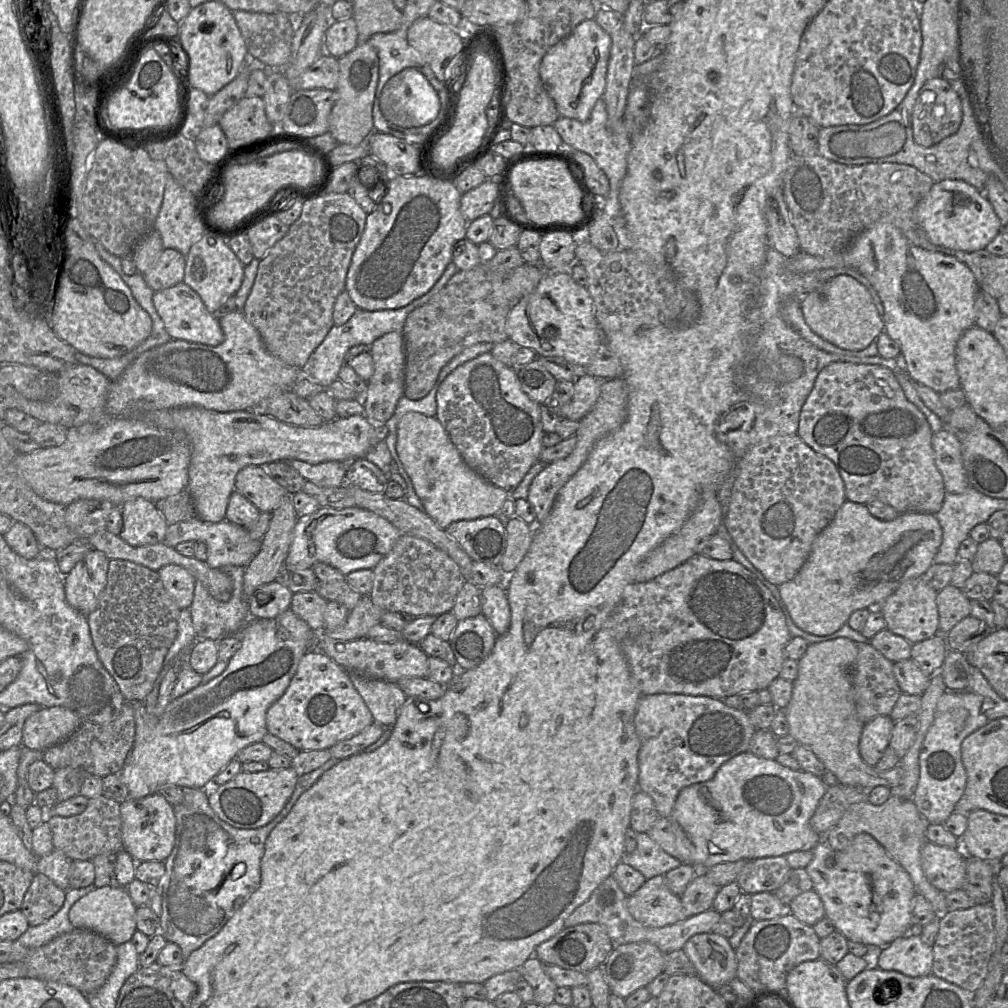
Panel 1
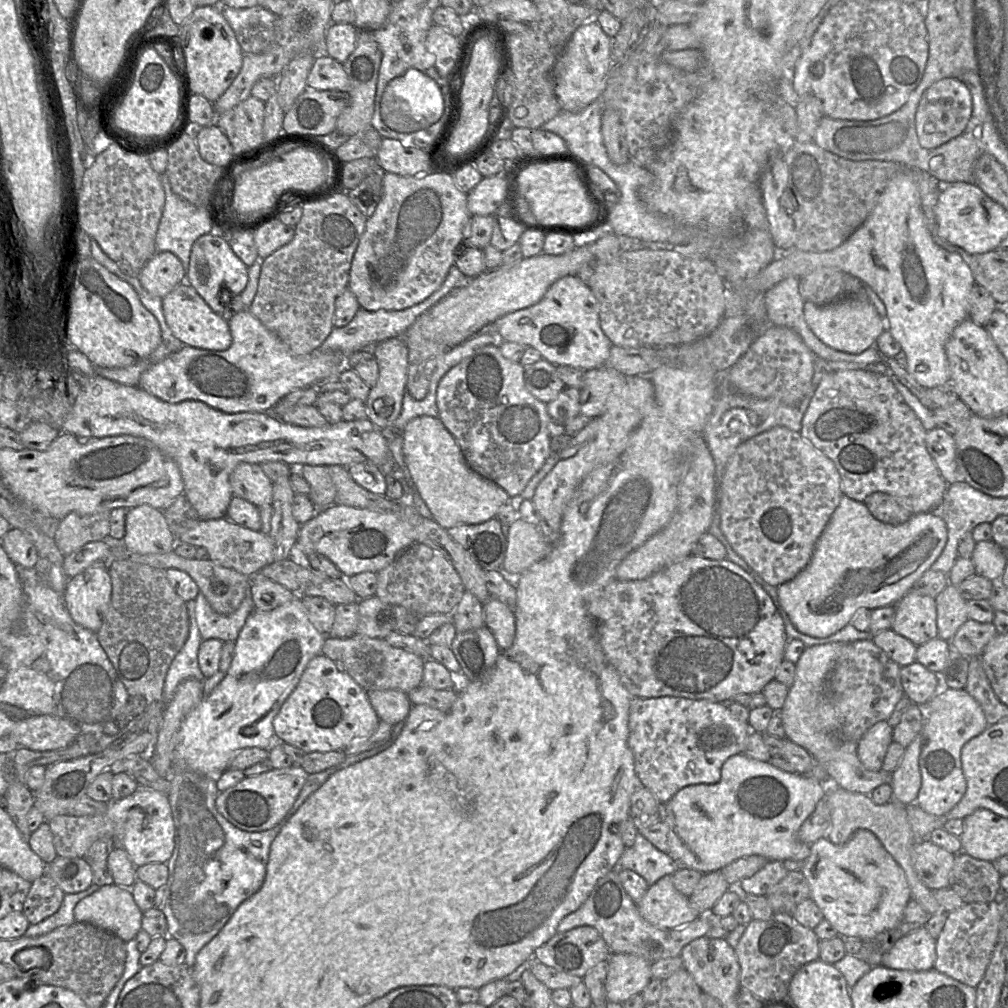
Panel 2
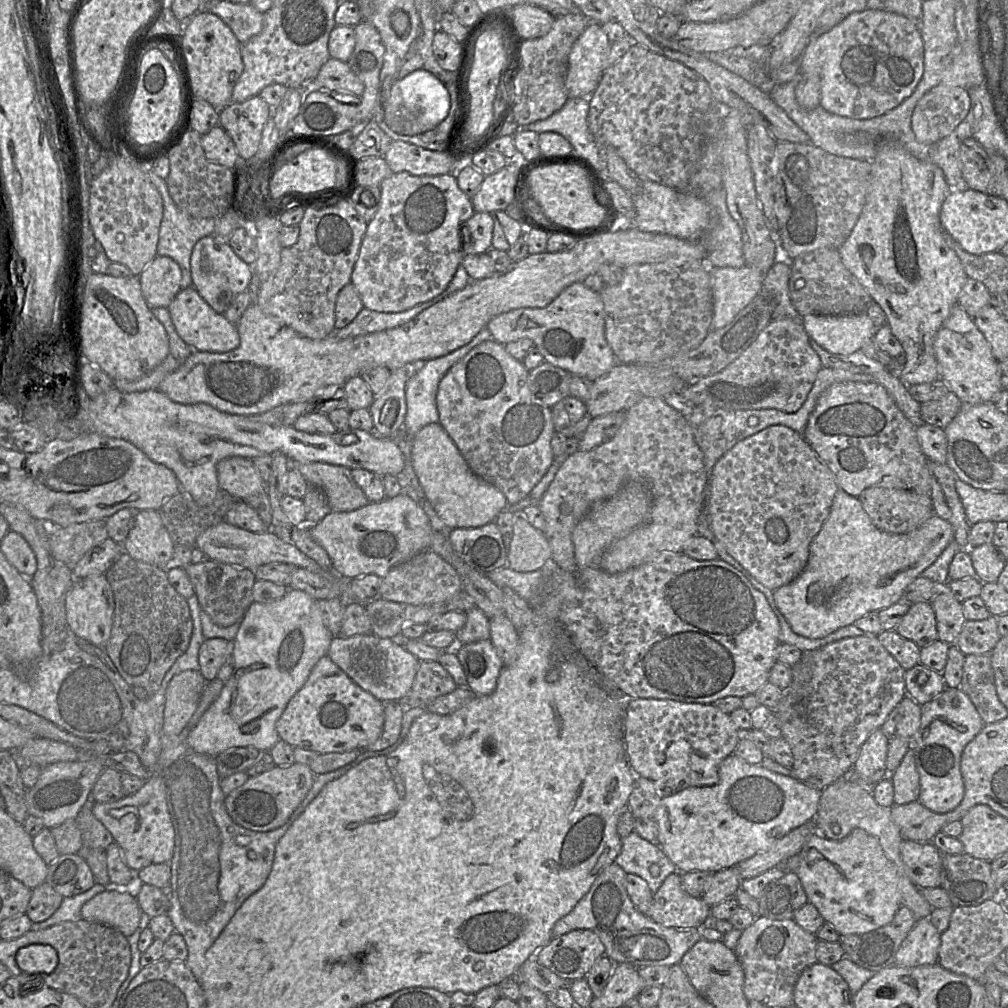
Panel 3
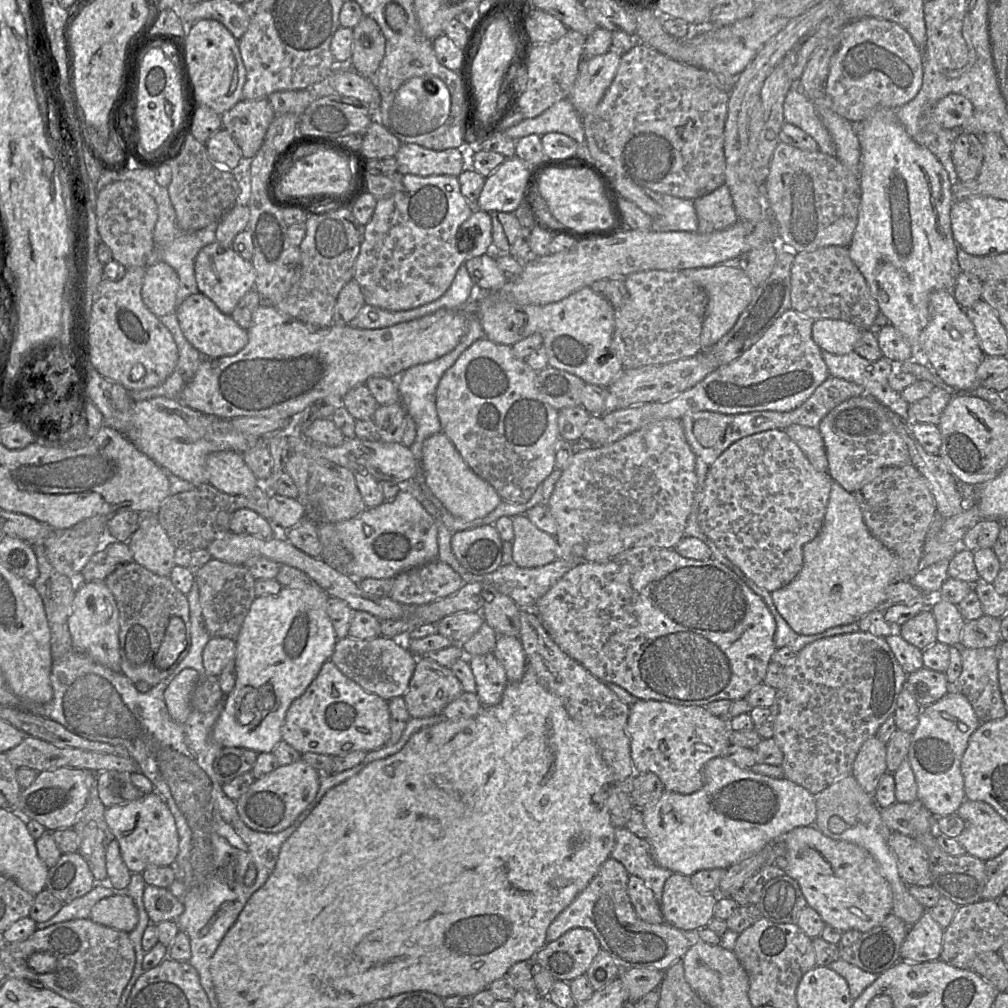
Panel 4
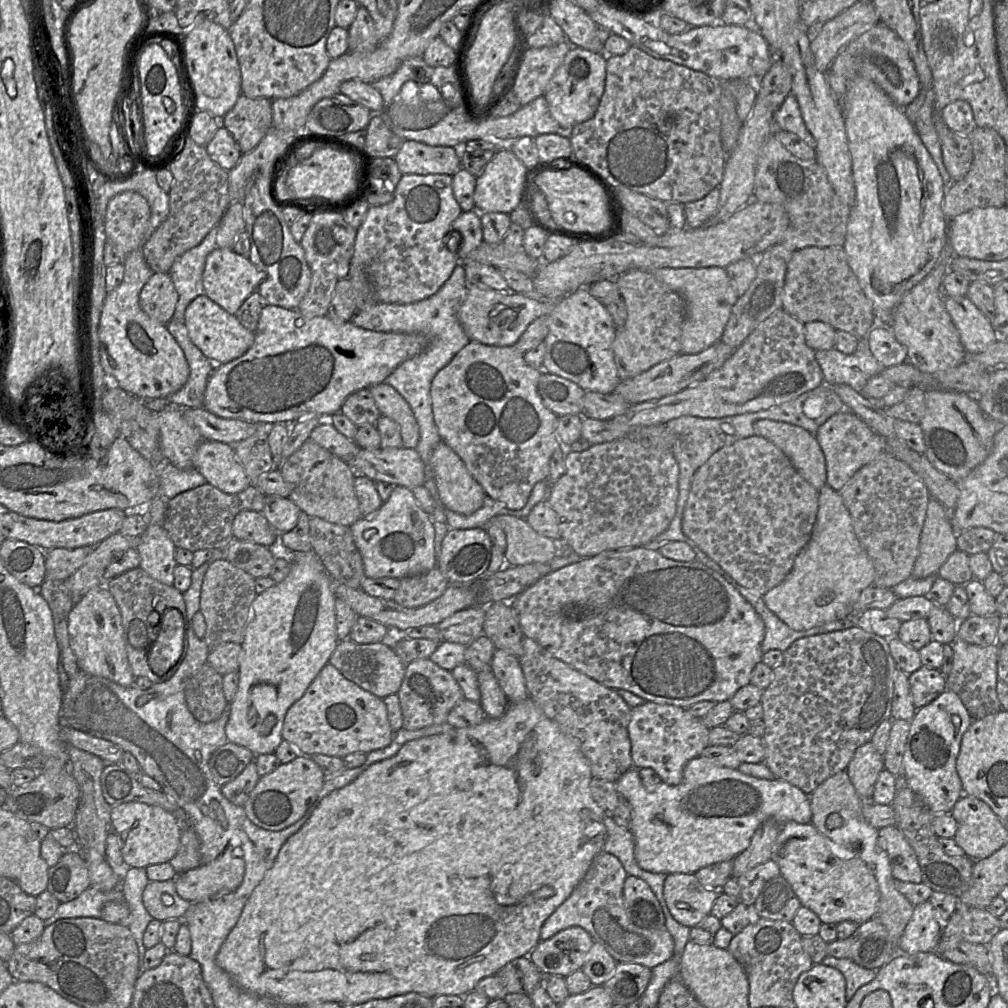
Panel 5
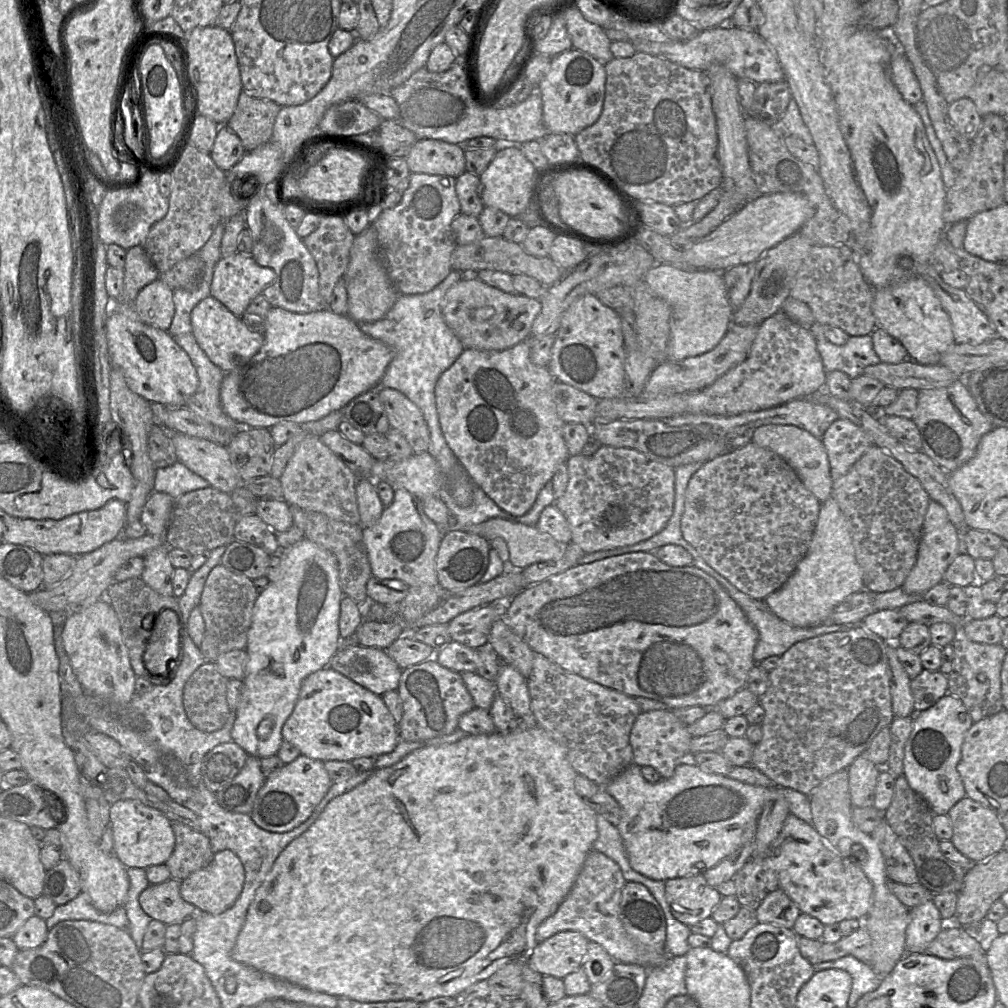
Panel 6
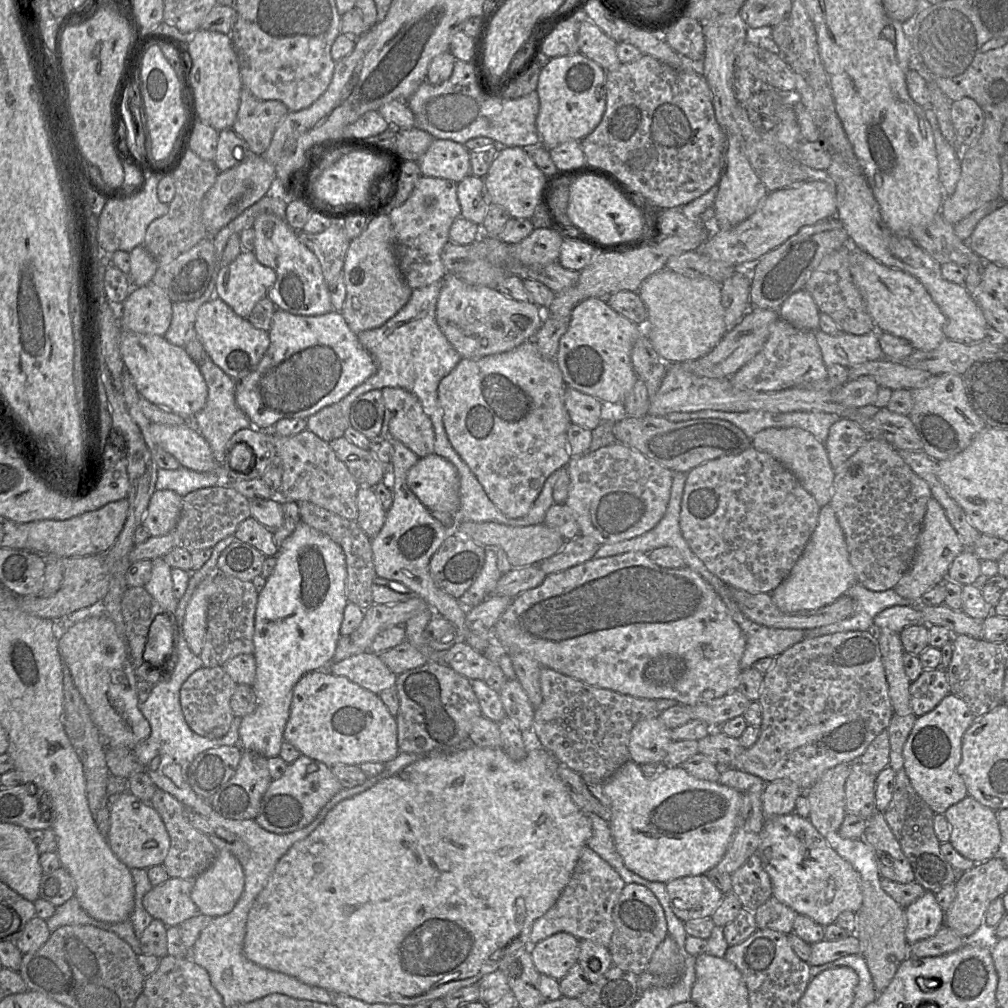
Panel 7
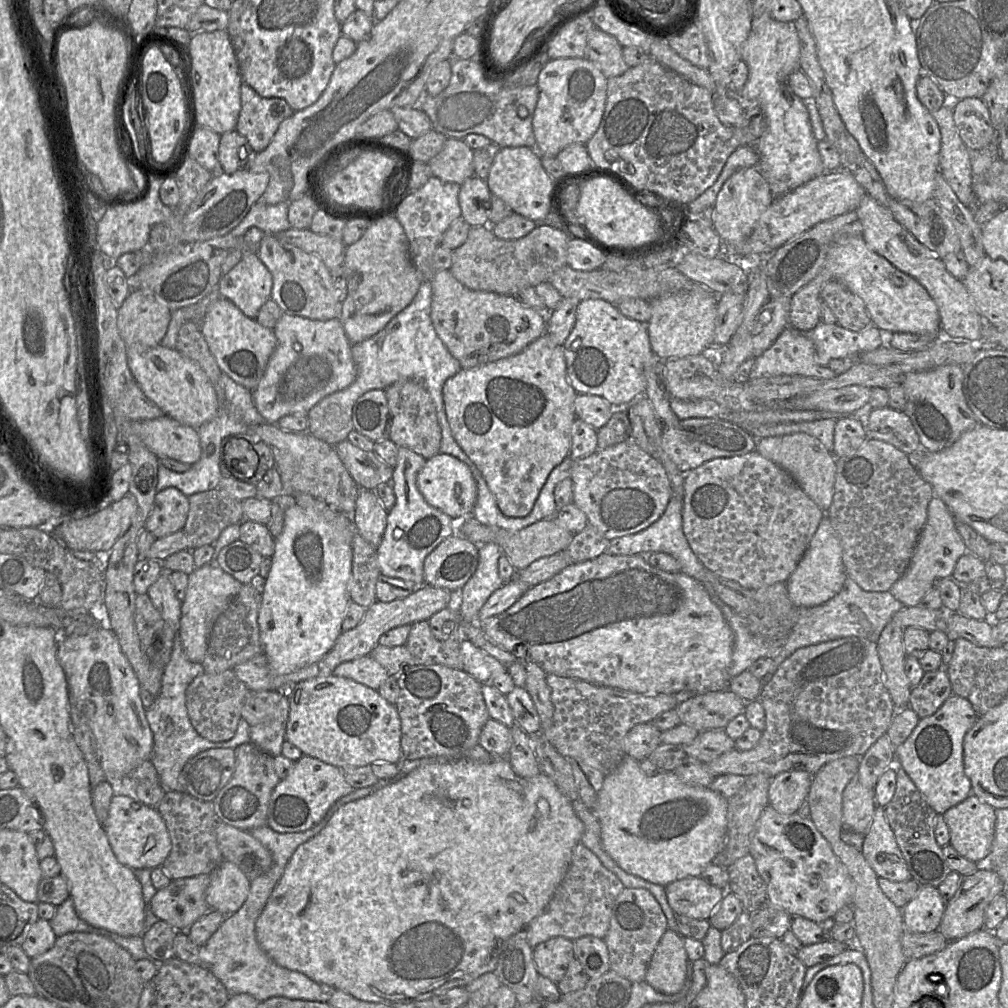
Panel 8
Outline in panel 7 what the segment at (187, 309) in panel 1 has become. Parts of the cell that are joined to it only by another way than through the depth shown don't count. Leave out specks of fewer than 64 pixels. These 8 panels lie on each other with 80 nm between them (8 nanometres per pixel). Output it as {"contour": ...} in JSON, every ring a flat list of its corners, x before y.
{"contour":[[217,297,200,306,194,330,213,363,235,381,240,381,256,369,270,343,268,331,255,328,247,318,237,315]]}

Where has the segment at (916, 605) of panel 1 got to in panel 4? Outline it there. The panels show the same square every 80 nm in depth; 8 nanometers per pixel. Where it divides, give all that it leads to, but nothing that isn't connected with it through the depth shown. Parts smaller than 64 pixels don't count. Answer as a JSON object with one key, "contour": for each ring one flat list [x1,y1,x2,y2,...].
{"contour":[[931,609,910,618,895,632,922,651,937,642,937,625]]}

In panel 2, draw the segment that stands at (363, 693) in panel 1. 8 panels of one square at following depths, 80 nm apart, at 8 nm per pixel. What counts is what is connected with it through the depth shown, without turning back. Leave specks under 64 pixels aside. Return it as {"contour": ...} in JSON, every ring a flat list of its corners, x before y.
{"contour":[[396,689,367,691,368,699,379,721,395,725,404,721,412,703,407,693]]}

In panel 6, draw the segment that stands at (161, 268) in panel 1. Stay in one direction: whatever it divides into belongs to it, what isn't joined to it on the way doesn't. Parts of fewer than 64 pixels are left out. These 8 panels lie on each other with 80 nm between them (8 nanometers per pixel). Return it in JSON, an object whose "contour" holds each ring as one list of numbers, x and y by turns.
{"contour":[[160,279,151,282,138,293,134,310,142,322,168,331,175,313,173,290]]}

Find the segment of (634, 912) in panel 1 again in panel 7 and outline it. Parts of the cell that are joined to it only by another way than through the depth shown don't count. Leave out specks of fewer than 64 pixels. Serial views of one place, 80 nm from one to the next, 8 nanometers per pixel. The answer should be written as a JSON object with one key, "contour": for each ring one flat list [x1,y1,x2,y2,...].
{"contour":[[706,874,671,880,666,891,671,910,683,922,711,917,724,896]]}

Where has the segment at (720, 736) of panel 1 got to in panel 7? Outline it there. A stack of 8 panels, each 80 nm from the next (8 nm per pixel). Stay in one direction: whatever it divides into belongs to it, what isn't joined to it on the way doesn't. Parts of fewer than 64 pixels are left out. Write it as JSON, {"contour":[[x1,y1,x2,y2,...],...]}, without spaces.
{"contour":[[656,715,638,721,629,738,630,760,638,765,661,765,672,743,671,729]]}

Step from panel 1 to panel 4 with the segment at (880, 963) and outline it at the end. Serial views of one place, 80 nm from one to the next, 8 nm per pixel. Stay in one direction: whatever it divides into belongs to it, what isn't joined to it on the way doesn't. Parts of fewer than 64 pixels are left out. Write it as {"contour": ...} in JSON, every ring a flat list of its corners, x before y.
{"contour":[[927,909,909,928,901,948,901,960,921,963,940,958,944,929,933,919]]}

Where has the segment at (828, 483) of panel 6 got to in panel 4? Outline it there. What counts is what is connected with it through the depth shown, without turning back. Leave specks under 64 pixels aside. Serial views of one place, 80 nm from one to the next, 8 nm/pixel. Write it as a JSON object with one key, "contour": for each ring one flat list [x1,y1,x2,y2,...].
{"contour":[[792,424,783,429,815,469,828,472,828,461,822,436,817,428]]}

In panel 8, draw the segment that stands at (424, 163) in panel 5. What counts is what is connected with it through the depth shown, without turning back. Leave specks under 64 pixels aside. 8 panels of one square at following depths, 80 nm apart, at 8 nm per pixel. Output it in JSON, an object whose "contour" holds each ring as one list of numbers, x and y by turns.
{"contour":[[447,138,441,151,428,163,432,176,461,185,474,175,473,150,463,139]]}

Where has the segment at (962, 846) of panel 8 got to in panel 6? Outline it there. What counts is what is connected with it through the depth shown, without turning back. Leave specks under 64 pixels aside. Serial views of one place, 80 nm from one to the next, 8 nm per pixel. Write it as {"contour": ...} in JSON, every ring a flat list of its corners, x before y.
{"contour":[[965,796,947,813,952,825,951,842,972,863,992,857,1006,846,1007,834,1000,816,977,801]]}

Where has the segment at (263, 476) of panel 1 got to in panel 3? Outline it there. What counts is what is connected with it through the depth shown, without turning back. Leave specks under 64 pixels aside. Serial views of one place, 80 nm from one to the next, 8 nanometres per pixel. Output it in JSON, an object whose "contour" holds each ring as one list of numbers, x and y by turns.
{"contour":[[232,456,218,462,217,476,220,489,237,500,267,493,267,482,263,480,252,459]]}

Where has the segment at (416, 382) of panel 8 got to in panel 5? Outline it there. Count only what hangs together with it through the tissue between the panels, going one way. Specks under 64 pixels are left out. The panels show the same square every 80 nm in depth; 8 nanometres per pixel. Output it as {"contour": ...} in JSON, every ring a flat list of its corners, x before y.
{"contour":[[386,382,373,385,369,389,381,415,399,424,403,446,415,449,420,438,419,425,407,401]]}

